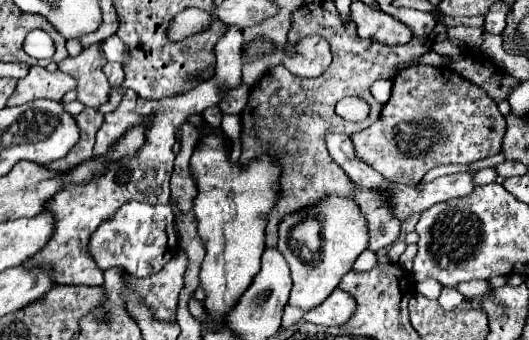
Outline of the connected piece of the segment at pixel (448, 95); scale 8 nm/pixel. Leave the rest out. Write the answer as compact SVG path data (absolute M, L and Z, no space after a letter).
M412 66L394 78L392 98L378 122L350 136L354 154L384 178L418 184L424 174L442 164L472 164L498 154L506 120L488 94L468 82L456 80L446 68Z

